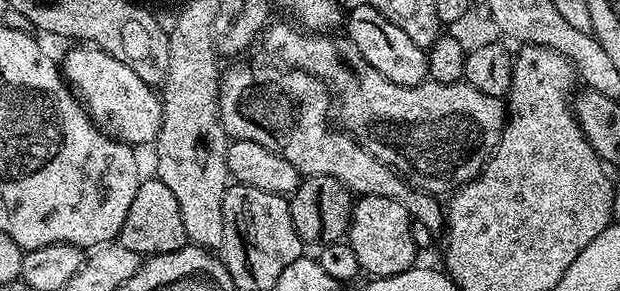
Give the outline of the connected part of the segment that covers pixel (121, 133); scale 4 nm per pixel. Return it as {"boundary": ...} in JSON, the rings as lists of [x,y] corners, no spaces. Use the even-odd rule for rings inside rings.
{"boundary":[[[74,46],[66,57],[61,57],[60,67],[66,83],[76,93],[96,127],[131,146],[150,146],[158,139],[162,125],[159,93],[146,84],[144,78],[139,78],[134,68],[93,46]]]}

